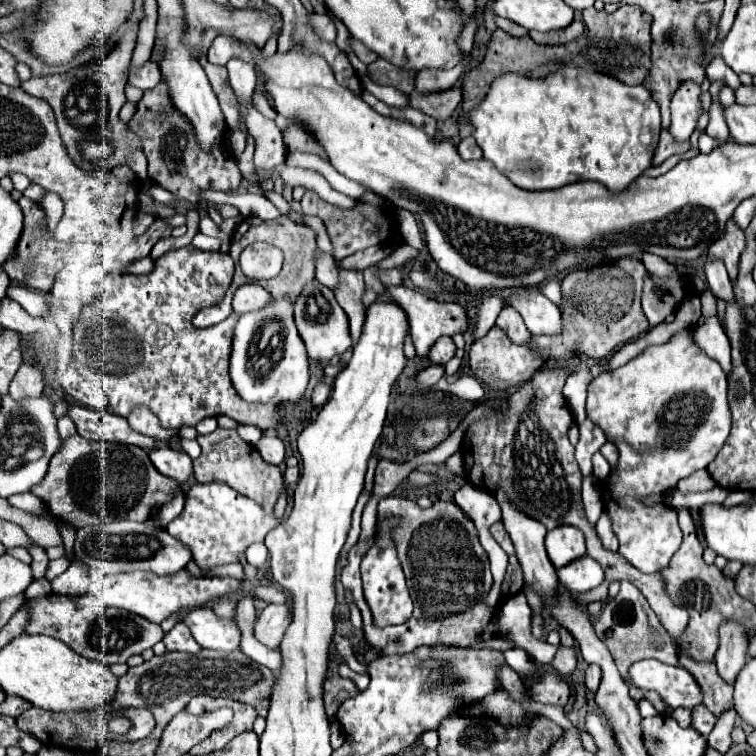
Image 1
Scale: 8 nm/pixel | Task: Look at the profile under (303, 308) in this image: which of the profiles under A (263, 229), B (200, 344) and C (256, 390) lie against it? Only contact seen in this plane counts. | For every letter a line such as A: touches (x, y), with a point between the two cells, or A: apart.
A: touches (302, 288)
B: apart
C: touches (298, 331)

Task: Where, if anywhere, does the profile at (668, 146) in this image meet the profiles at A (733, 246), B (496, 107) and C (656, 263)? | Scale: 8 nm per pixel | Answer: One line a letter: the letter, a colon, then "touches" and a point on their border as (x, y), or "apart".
A: apart
B: touches (656, 147)
C: apart

